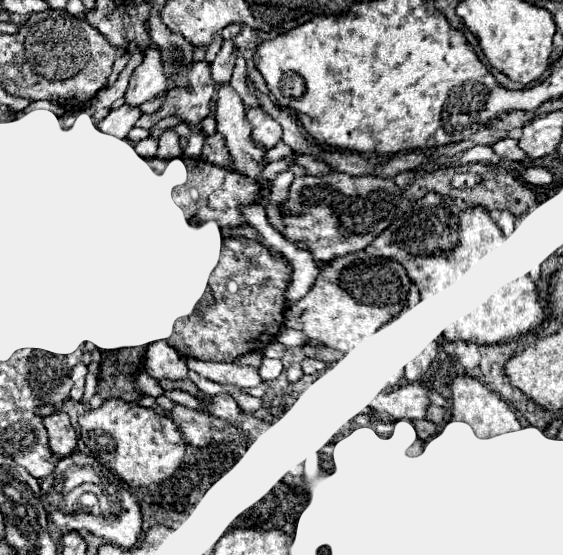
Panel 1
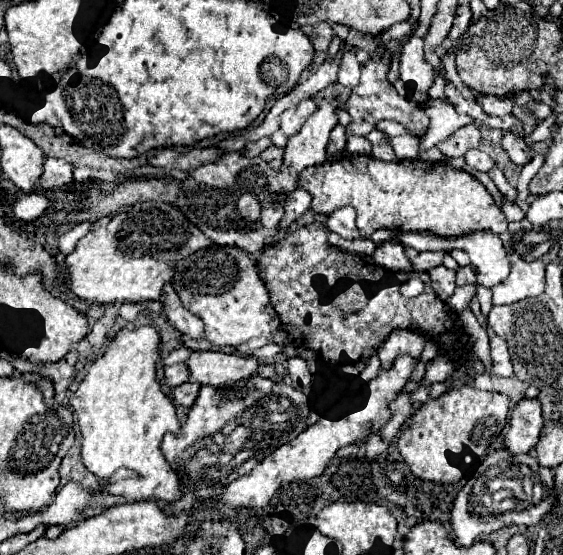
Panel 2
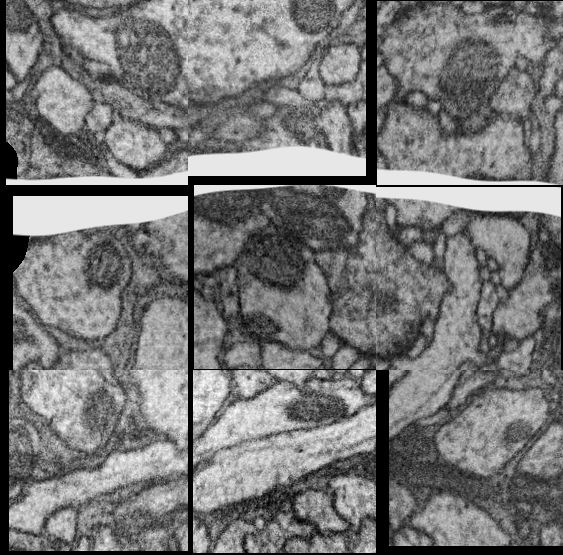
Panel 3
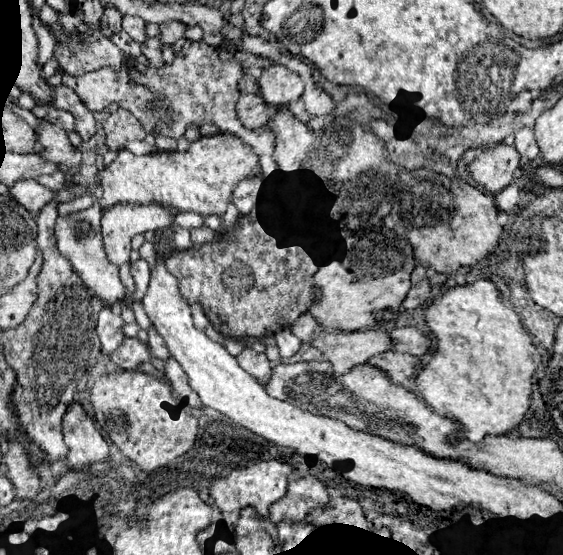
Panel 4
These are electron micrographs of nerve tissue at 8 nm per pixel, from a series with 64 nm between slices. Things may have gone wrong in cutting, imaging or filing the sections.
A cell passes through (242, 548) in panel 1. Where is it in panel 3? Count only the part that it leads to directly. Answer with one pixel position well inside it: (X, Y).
(355, 497)

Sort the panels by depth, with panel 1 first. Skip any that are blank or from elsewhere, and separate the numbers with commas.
1, 2, 4, 3

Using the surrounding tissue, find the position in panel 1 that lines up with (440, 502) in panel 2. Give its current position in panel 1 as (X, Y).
(147, 504)

